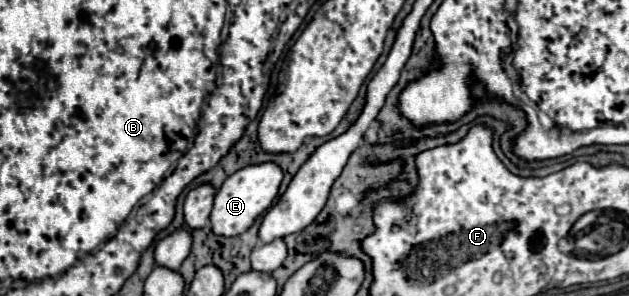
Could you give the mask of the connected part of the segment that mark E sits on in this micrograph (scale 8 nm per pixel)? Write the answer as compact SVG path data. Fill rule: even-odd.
M271 161L243 167L241 171L233 173L229 179L225 179L225 183L221 185L221 189L215 195L215 205L211 211L213 233L221 235L221 237L235 237L235 235L247 231L253 225L255 217L259 213L263 213L277 197L281 179L283 179L281 167Z

